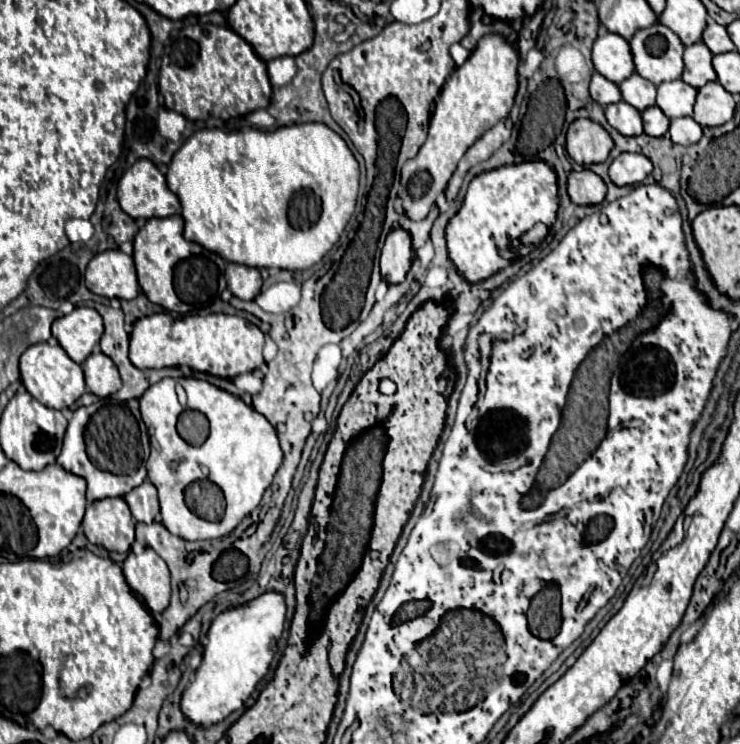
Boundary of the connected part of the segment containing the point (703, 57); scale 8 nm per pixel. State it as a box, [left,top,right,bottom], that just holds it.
[683,41,717,89]

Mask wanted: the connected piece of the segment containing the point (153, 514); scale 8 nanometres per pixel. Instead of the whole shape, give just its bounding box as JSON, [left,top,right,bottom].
[123,481,159,523]

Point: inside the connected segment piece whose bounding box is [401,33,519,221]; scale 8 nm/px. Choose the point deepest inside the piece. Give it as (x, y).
(480, 92)

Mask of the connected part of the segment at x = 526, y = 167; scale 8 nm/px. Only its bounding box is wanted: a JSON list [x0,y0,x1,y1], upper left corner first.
[447,161,557,283]

